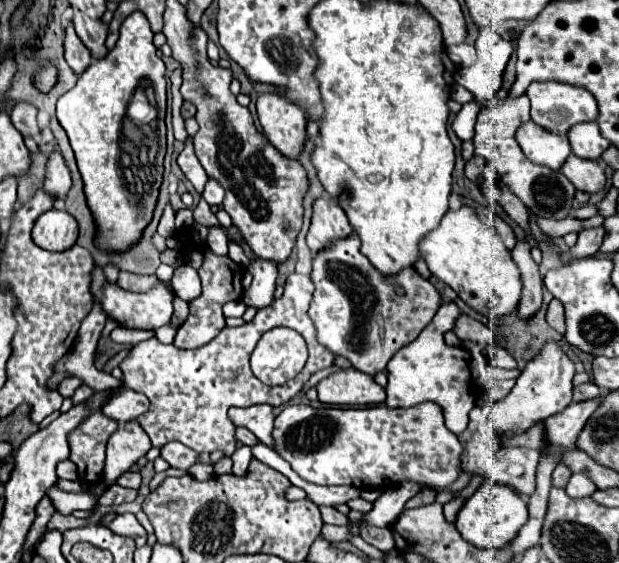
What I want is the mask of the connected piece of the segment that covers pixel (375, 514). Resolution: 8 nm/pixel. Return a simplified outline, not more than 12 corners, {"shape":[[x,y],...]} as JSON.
{"shape":[[398,484],[372,504],[358,522],[348,522],[352,536],[362,526],[392,526],[420,484]]}

